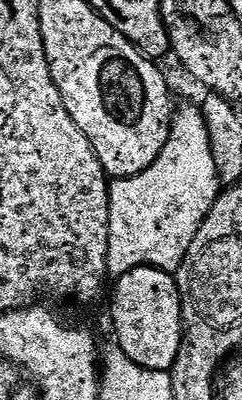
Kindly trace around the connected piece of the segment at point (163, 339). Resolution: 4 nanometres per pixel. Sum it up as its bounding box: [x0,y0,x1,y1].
[111,266,183,371]

